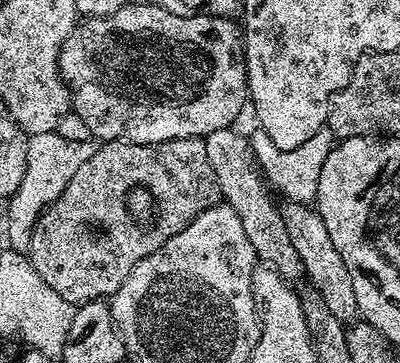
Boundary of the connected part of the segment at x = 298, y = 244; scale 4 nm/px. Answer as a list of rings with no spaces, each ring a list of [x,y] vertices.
[[[285,203],[280,210],[287,235],[291,235],[295,251],[299,251],[299,259],[311,287],[320,295],[323,303],[327,303],[327,311],[331,311],[335,319],[342,323],[352,322],[358,316],[355,286],[351,283],[351,271],[347,271],[347,263],[343,263],[343,255],[335,251],[335,243],[331,243],[331,235],[327,235],[327,223],[318,215],[316,208],[305,203]]]

